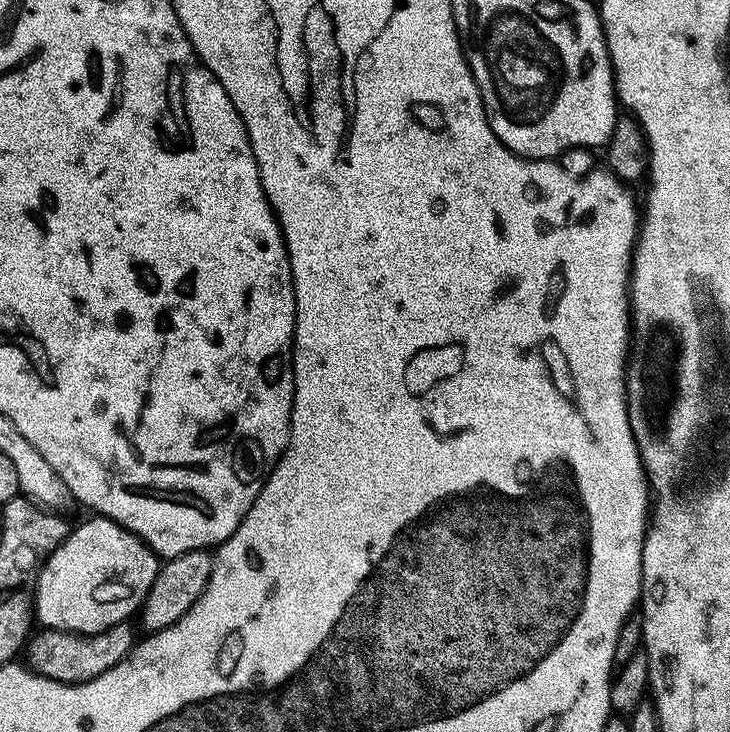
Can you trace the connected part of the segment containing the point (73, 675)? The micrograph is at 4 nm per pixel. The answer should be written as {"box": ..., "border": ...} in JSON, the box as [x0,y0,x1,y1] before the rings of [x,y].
{"box":[26,622,138,684],"border":[[[125,622],[93,636],[82,636],[79,632],[41,631],[41,636],[37,635],[27,645],[26,657],[28,656],[29,660],[27,663],[31,671],[51,680],[57,680],[59,684],[94,682],[94,678],[102,678],[106,670],[114,670],[114,666],[122,663],[136,649],[138,635],[136,636],[132,626],[131,623]]]}

